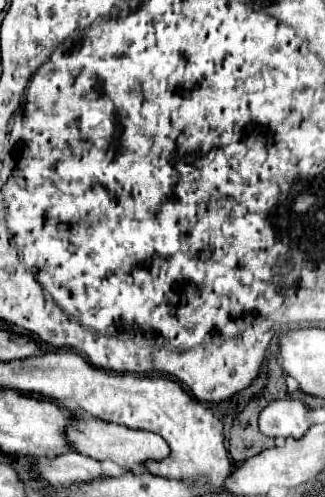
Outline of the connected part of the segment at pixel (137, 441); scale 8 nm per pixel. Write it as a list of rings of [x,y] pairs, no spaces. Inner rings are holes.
[[[76,417],[76,423],[68,427],[66,431],[68,441],[72,443],[72,447],[92,459],[98,461],[114,461],[118,465],[122,465],[124,469],[134,469],[134,465],[144,467],[148,461],[162,461],[170,455],[170,447],[168,443],[150,431],[134,431],[128,429],[124,425],[116,425],[116,423],[106,423],[100,419],[92,419],[92,417]]]

